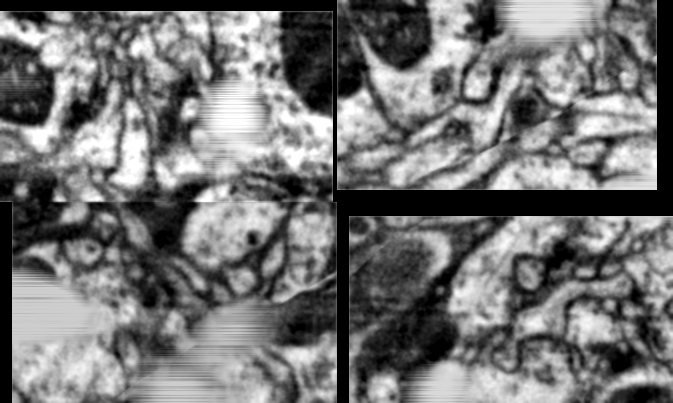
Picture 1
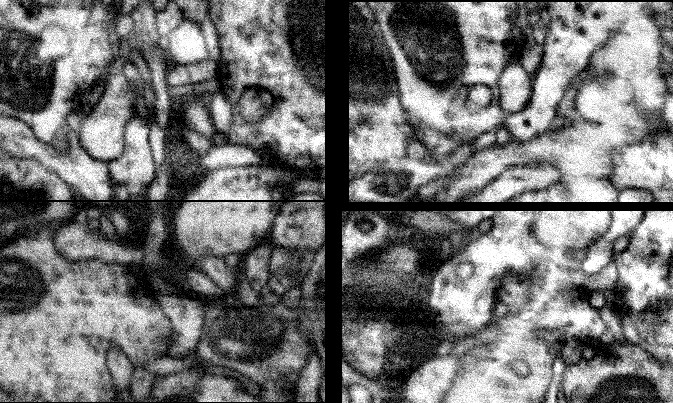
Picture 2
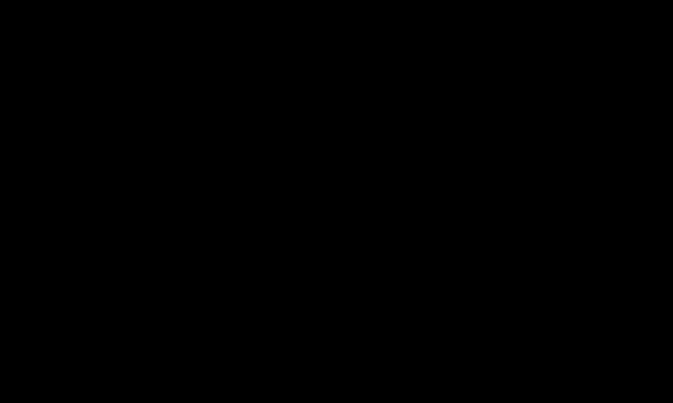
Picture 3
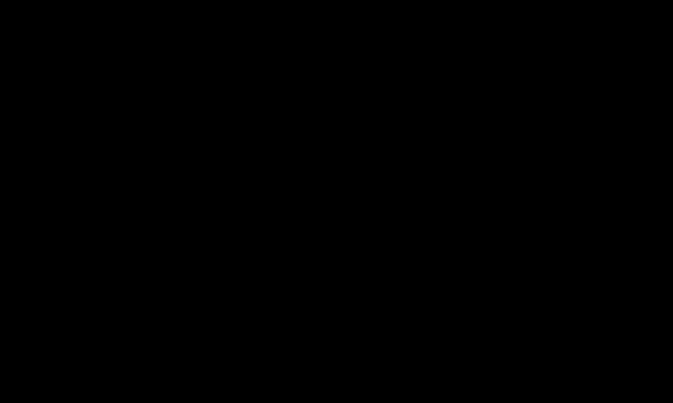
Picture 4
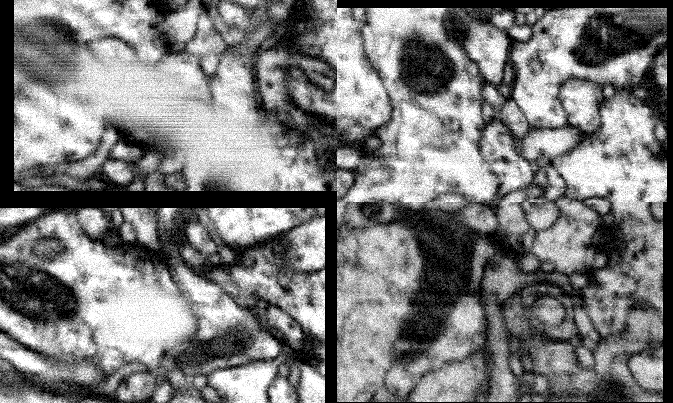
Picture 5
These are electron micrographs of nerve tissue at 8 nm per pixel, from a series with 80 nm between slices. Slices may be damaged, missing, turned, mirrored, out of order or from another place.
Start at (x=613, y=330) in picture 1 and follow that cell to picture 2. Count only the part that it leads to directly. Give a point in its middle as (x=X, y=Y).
(x=580, y=322)

